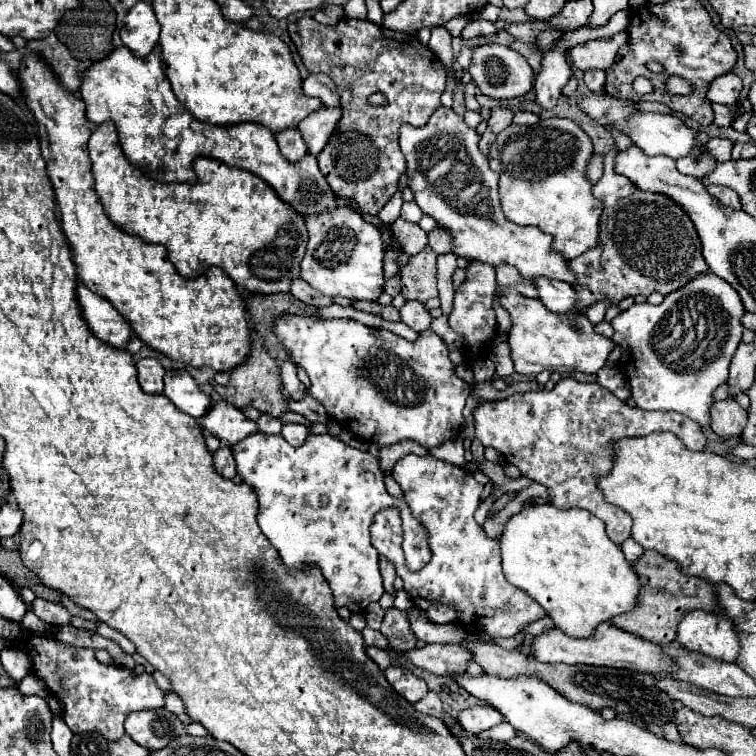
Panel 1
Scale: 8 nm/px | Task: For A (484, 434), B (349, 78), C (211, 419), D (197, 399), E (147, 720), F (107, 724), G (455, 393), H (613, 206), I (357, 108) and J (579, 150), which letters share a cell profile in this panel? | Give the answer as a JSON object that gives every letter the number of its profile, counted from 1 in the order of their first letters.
{"A":1,"B":2,"C":3,"D":4,"E":5,"F":6,"G":7,"H":8,"I":2,"J":9}

